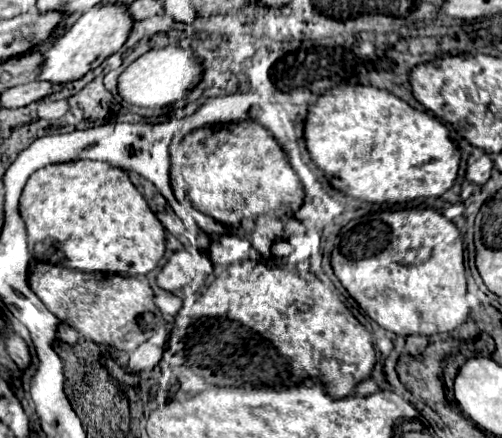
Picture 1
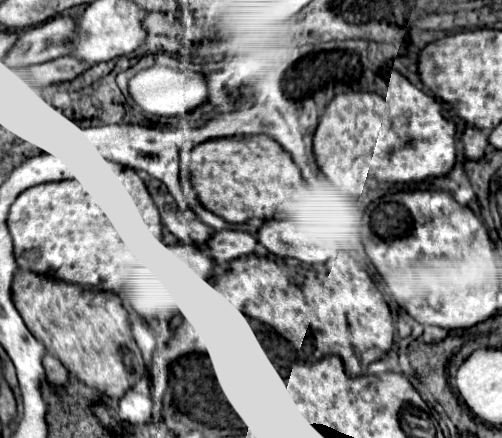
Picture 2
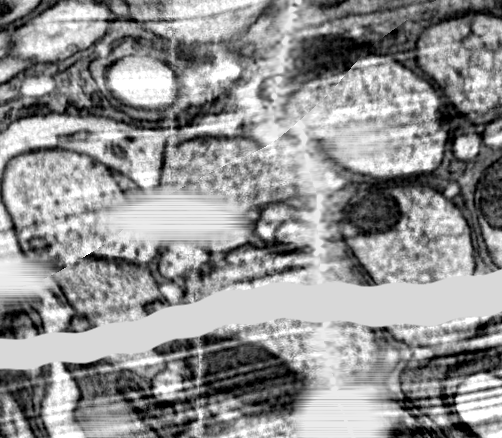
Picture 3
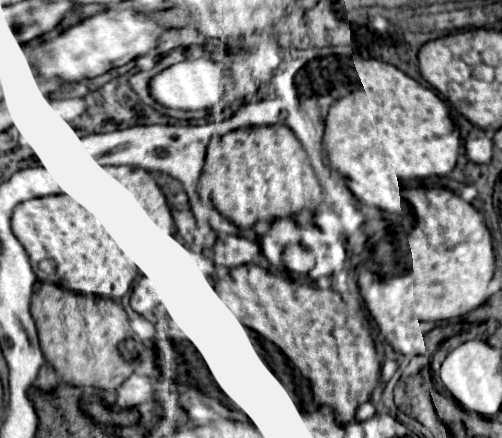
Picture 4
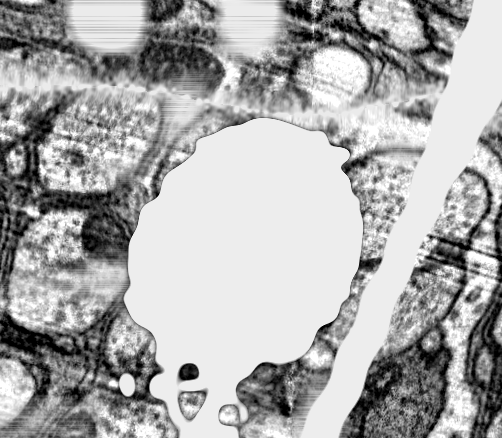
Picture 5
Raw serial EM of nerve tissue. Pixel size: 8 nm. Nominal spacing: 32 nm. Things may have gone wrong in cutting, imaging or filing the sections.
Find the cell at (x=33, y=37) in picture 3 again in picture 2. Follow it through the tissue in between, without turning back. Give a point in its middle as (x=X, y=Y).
(x=116, y=26)

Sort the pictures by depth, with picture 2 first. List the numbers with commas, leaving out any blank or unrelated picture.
2, 5, 1, 4, 3

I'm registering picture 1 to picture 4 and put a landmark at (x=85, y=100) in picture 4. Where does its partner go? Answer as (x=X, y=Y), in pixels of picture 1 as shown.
(x=69, y=101)

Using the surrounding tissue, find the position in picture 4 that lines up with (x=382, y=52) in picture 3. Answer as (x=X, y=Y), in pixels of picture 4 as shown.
(x=383, y=58)

